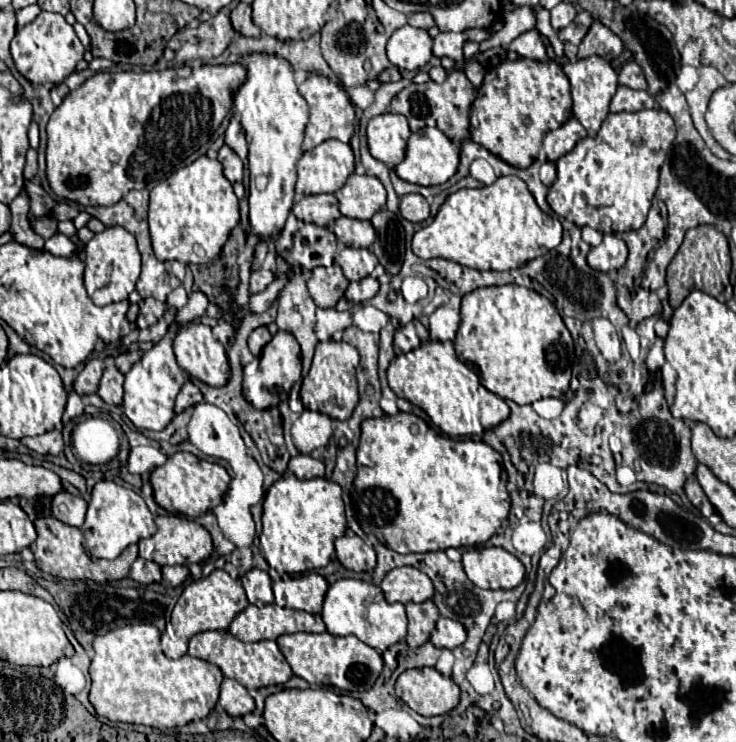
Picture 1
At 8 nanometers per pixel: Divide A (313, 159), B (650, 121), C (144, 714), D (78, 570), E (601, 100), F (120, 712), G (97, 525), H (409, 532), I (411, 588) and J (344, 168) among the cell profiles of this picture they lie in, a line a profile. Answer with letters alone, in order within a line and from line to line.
A J
B
C F
D
E
G
H
I

